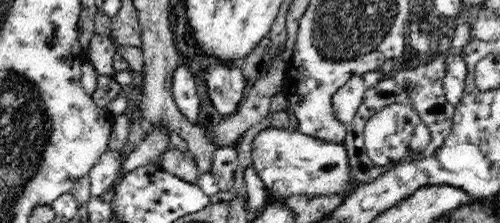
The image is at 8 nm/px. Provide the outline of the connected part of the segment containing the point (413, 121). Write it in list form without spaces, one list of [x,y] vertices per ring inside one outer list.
[[[400,103],[383,106],[378,112],[368,117],[365,122],[365,147],[374,165],[390,166],[400,158],[408,158],[421,152],[431,139],[426,123],[422,122],[418,111],[412,105]]]

